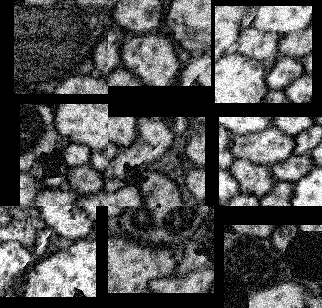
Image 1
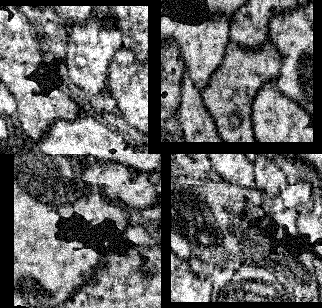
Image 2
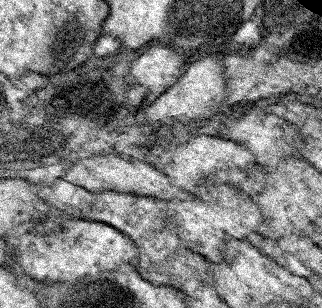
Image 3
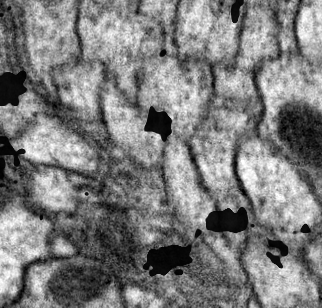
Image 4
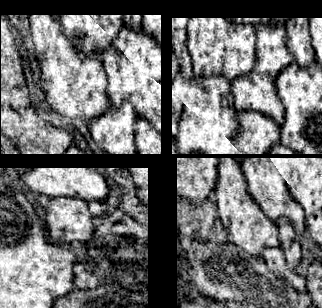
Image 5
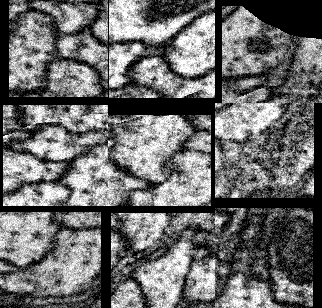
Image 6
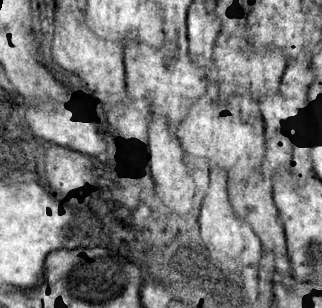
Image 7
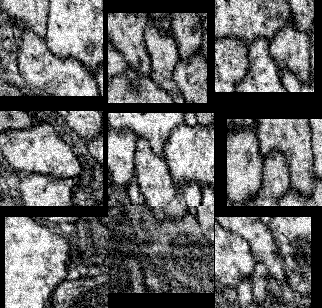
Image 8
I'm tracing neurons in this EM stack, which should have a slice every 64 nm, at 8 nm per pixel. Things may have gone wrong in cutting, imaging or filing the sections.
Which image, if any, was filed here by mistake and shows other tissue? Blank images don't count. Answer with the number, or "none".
1

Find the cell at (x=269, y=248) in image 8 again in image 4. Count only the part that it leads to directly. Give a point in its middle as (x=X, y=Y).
(x=226, y=123)

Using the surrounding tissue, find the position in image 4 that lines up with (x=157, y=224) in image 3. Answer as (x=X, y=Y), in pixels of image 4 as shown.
(x=209, y=123)

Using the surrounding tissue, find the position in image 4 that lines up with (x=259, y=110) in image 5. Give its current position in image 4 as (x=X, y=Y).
(x=239, y=106)

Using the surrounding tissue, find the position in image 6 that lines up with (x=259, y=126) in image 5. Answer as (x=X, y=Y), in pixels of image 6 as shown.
(x=135, y=71)

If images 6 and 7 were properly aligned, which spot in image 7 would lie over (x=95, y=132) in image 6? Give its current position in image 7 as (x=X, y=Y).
(x=216, y=60)

